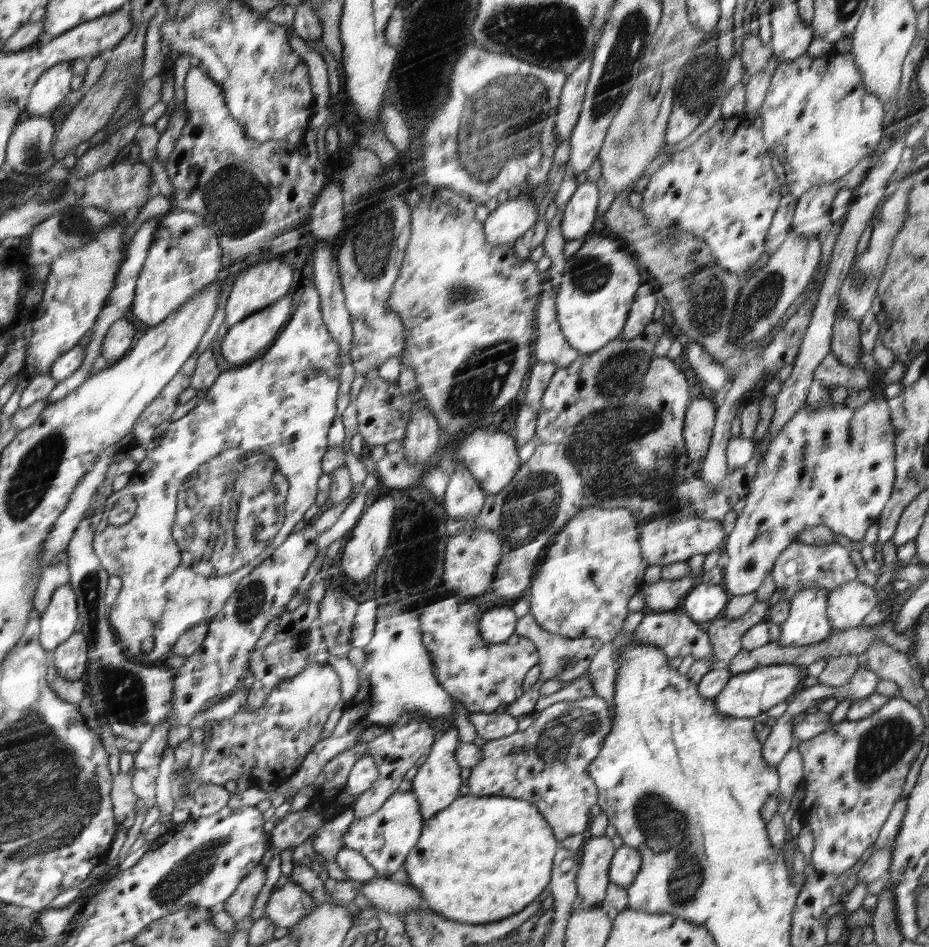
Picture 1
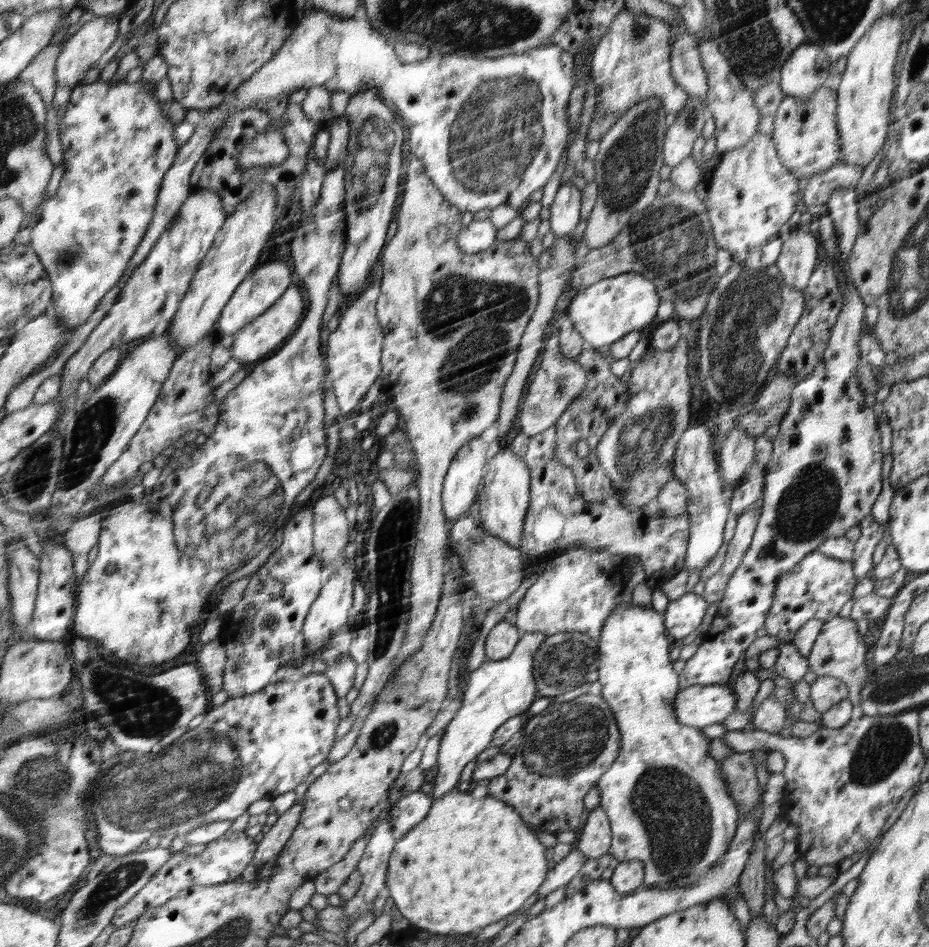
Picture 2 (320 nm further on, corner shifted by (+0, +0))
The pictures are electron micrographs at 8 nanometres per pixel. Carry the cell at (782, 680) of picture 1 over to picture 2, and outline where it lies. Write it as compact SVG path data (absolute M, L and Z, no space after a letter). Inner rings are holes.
M728 683L682 688L675 702L680 724L696 728L721 724L730 714L735 714L736 706L738 695L733 688L729 689Z

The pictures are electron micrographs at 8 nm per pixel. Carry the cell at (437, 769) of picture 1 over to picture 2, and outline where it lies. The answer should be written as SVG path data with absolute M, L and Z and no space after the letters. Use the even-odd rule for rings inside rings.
M528 633L520 637L511 657L486 661L468 676L466 689L462 690L462 702L458 712L444 728L437 758L438 773L433 784L432 798L439 799L460 778L464 766L491 744L490 736L496 734L508 720L528 710L537 694L534 675L535 654L547 639L544 633Z

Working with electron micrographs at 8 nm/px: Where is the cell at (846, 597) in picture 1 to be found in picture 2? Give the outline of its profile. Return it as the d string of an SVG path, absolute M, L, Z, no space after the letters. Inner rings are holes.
M836 615L832 620L828 620L822 628L822 632L815 640L815 646L807 657L809 668L817 676L832 676L840 678L846 683L849 690L848 699L853 704L851 720L858 720L864 716L861 704L861 691L863 686L868 684L868 669L866 669L866 643L863 636L858 633L856 620L851 617L839 617Z

